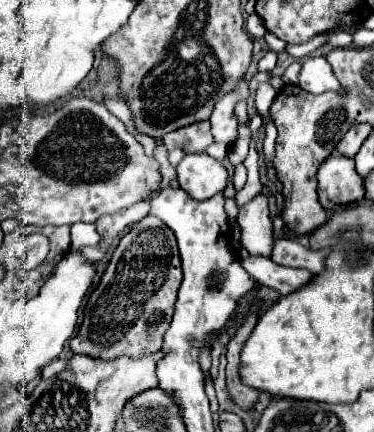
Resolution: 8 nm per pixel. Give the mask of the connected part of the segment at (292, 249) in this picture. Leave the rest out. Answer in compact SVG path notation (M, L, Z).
M277 237L273 241L273 251L271 251L271 259L279 265L285 267L301 267L301 269L309 269L311 273L321 273L325 269L325 259L329 255L331 249L319 249L313 251L309 247L303 247L301 243L293 241L293 239L285 239L285 237Z

